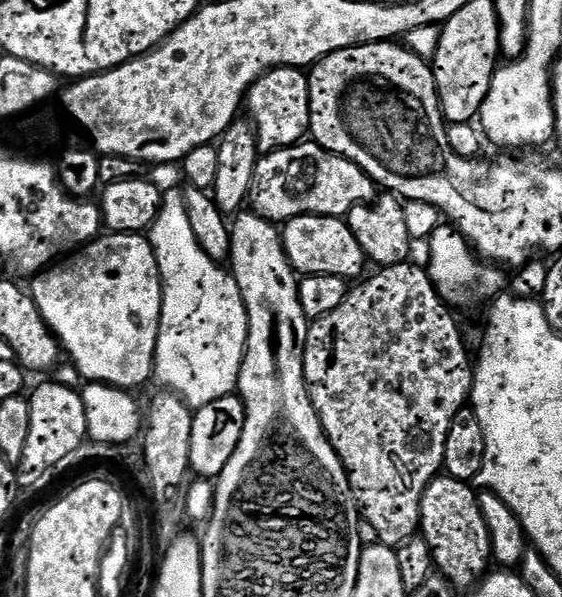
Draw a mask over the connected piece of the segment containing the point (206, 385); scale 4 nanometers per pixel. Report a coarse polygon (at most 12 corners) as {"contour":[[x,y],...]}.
{"contour":[[183,190],[146,237],[162,281],[152,374],[198,412],[237,394],[236,278],[202,253]]}

